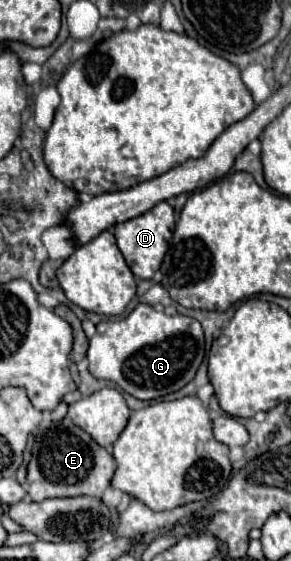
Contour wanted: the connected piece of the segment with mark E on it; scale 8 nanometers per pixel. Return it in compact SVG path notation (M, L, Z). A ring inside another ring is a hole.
M63 419L59 423L53 423L49 429L43 429L37 435L37 443L33 447L33 459L27 469L27 493L31 495L33 501L43 501L49 497L77 497L77 495L89 495L101 499L103 491L111 483L115 465L117 465L115 457L105 447L97 445L87 431L73 425L69 419Z

